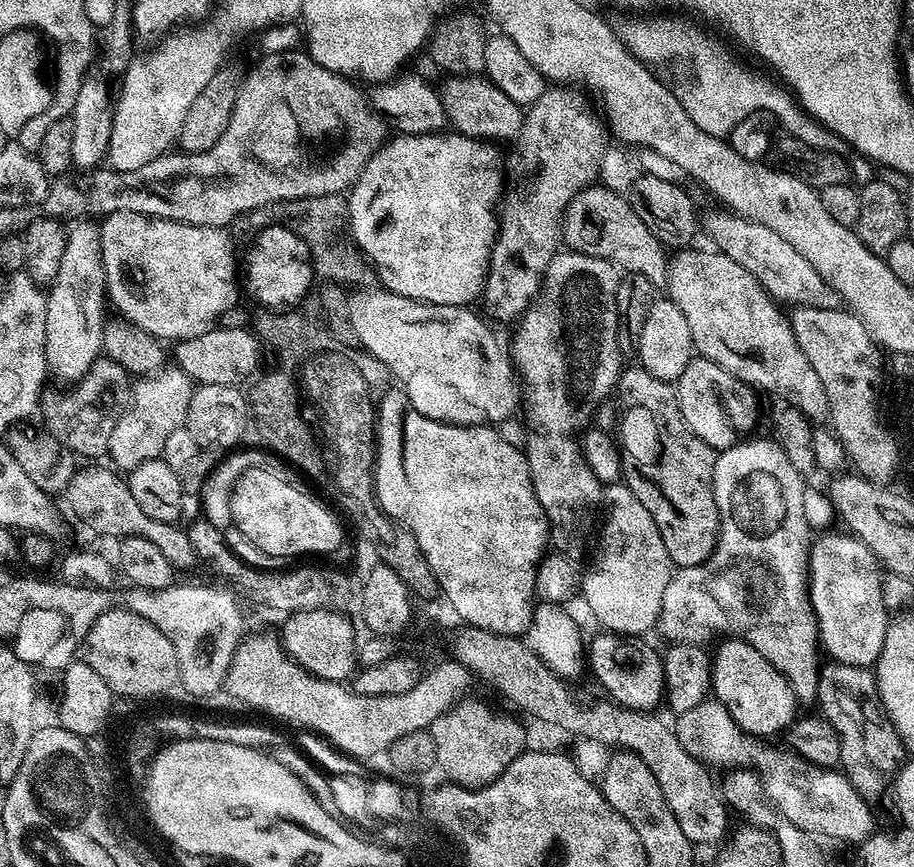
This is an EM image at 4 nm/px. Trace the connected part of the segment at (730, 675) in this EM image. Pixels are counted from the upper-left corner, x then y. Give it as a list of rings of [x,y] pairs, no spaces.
[[[725,639],[712,656],[712,692],[745,733],[755,738],[776,736],[797,719],[798,701],[790,682],[745,640]]]

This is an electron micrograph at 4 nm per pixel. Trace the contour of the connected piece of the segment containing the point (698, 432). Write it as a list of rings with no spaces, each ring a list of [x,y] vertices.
[[[703,358],[692,359],[686,366],[686,370],[682,370],[680,379],[675,381],[674,387],[682,410],[682,418],[688,423],[688,429],[698,438],[702,438],[702,442],[706,442],[714,449],[723,450],[729,447],[728,436],[736,436],[732,438],[747,437],[751,433],[748,431],[756,424],[756,415],[760,412],[759,406],[756,405],[757,393],[749,384],[743,384],[738,378],[734,378],[726,370],[722,370],[722,366],[718,366],[714,362]]]

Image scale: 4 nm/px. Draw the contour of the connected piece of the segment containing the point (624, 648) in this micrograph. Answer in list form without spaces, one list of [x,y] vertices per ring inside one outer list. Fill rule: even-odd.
[[[607,630],[599,633],[601,636],[593,638],[592,642],[586,648],[586,664],[596,675],[596,680],[605,688],[607,695],[611,697],[615,703],[621,708],[633,708],[636,712],[652,712],[656,710],[659,704],[665,699],[664,691],[664,662],[661,653],[655,652],[650,645],[647,644],[647,639],[644,638],[625,638],[623,635]]]

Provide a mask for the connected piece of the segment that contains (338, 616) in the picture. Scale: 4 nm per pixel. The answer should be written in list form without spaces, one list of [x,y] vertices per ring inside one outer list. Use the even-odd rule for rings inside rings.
[[[326,607],[293,611],[288,617],[290,618],[284,624],[284,632],[282,631],[284,649],[307,672],[323,680],[344,682],[357,671],[358,635],[352,629],[353,621],[344,612]]]

